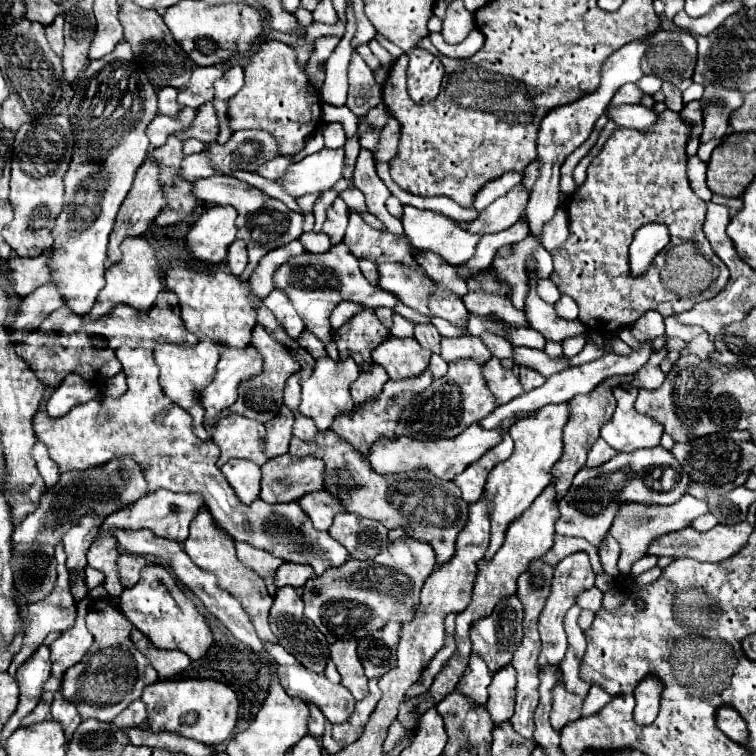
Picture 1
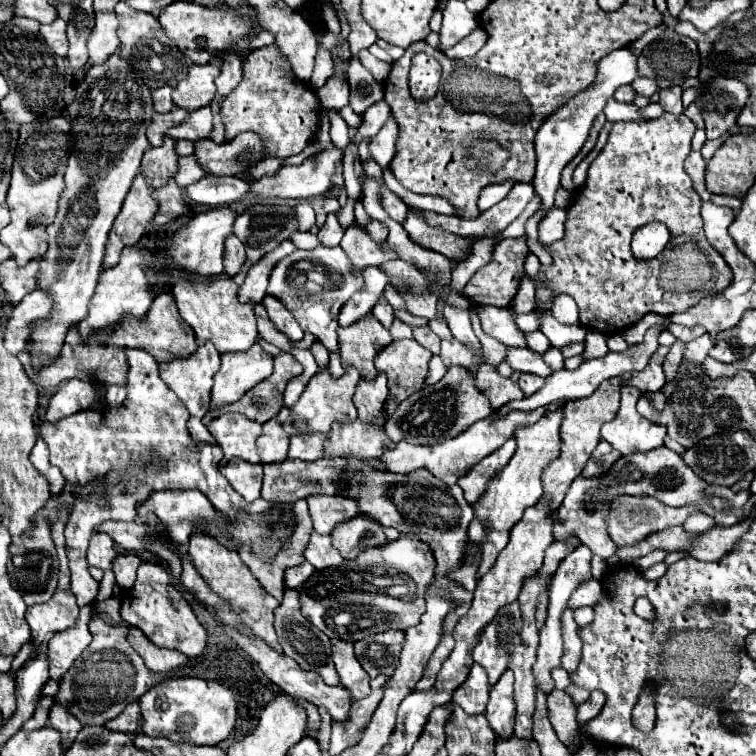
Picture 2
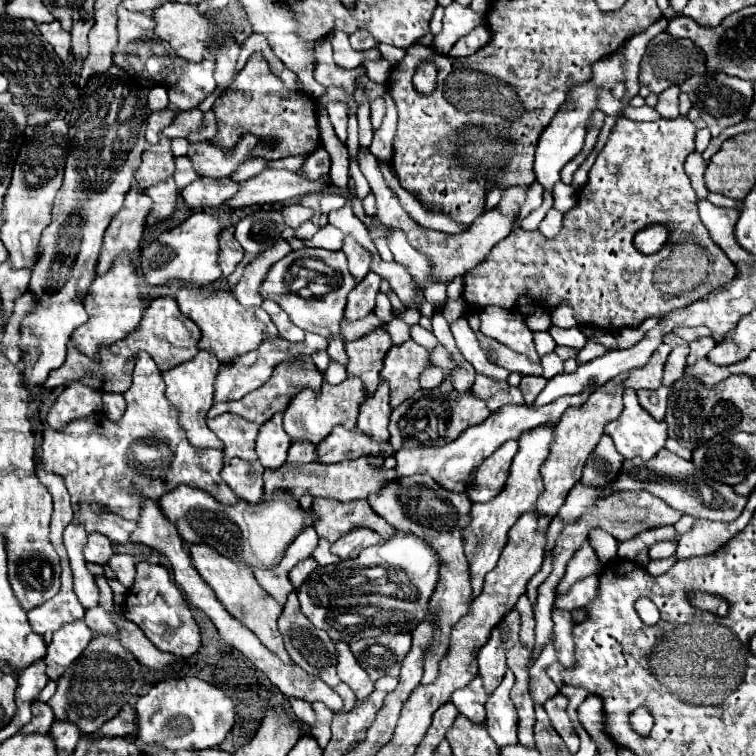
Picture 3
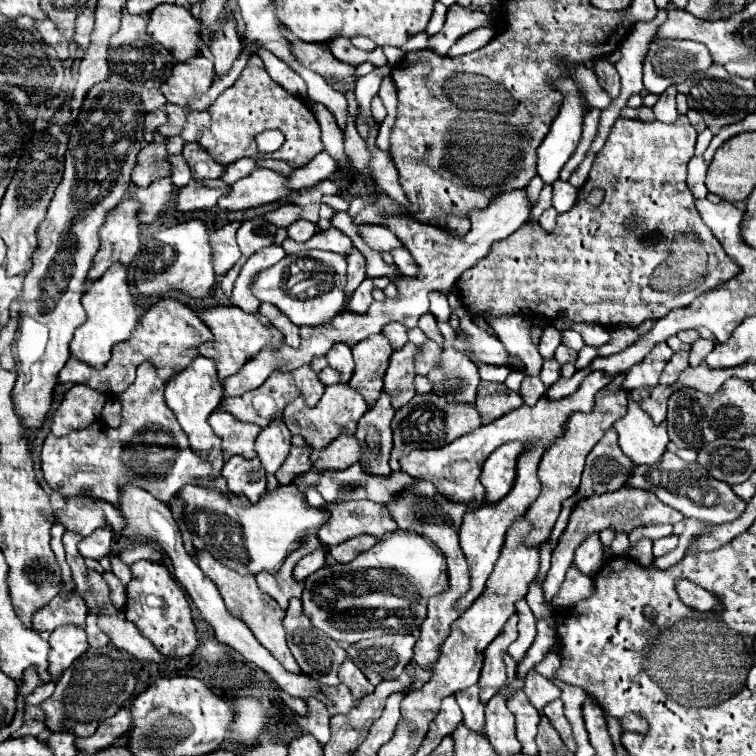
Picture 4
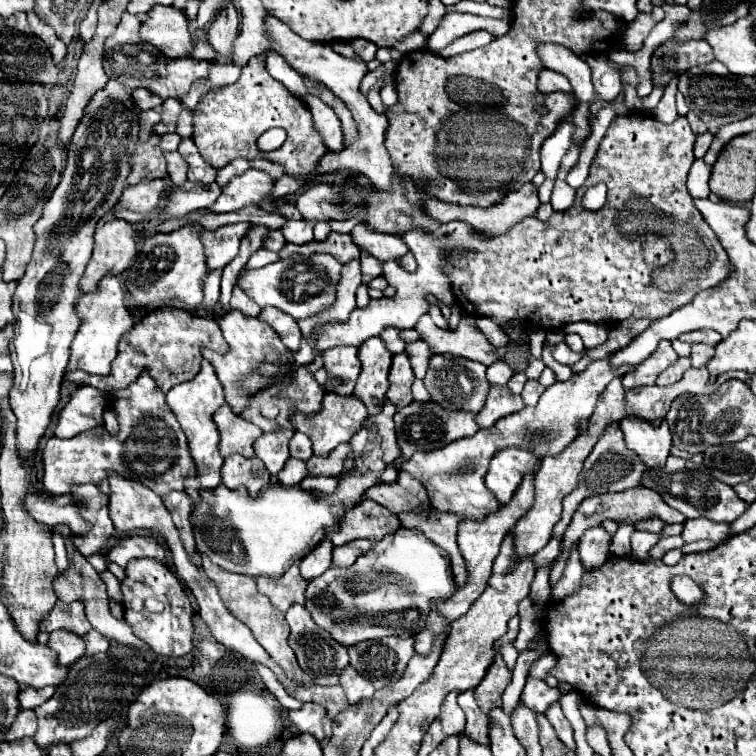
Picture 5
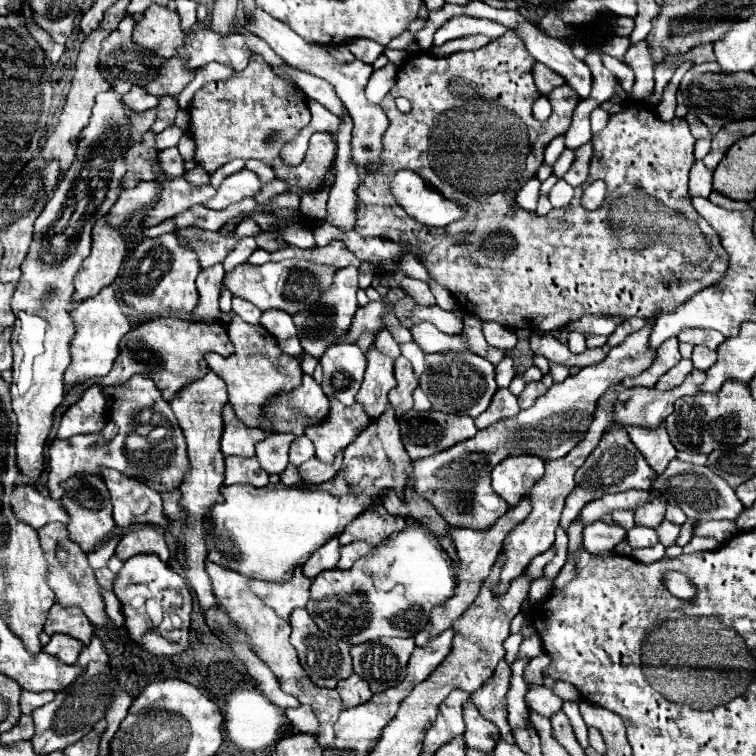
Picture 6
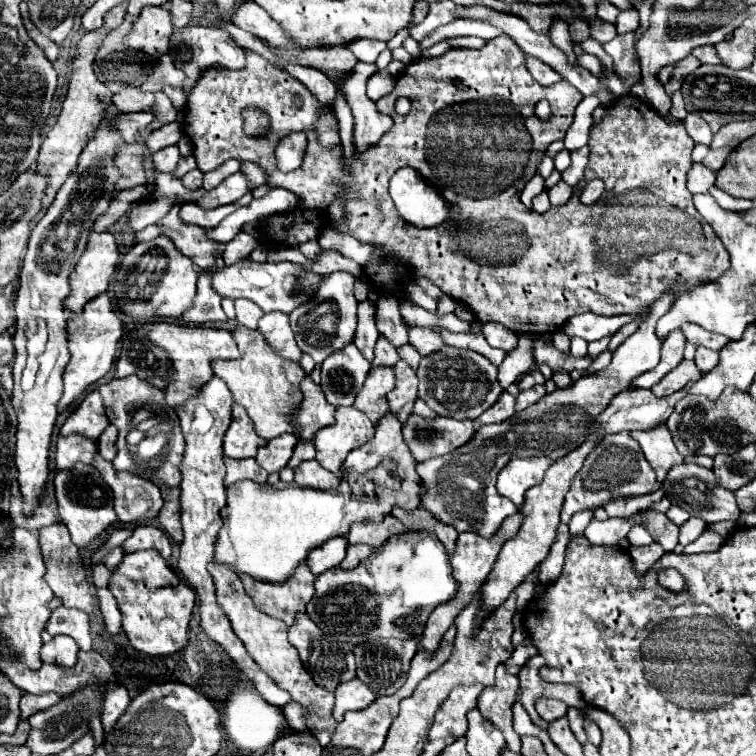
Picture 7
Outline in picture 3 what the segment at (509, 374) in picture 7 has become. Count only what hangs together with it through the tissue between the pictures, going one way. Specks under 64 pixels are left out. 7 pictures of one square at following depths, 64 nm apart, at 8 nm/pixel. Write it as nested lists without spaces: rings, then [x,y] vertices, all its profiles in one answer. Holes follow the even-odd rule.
[[[462,316],[460,320],[456,320],[452,326],[452,334],[456,338],[456,344],[460,348],[460,352],[464,354],[464,358],[476,368],[478,374],[484,374],[488,378],[494,378],[494,380],[506,380],[508,378],[508,370],[501,366],[492,364],[484,352],[480,352],[480,344],[472,332],[472,328],[468,326],[468,320]]]

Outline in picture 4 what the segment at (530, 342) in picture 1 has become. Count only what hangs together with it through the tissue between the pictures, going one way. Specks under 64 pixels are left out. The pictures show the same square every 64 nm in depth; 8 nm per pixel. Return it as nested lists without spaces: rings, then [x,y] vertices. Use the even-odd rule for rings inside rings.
[[[546,326],[546,330],[544,330],[544,334],[542,334],[542,338],[540,338],[540,346],[538,346],[538,352],[540,352],[540,356],[544,358],[544,360],[548,360],[548,358],[552,358],[554,356],[554,350],[560,346],[560,342],[562,342],[562,332],[558,330],[558,328],[554,328],[554,326]]]

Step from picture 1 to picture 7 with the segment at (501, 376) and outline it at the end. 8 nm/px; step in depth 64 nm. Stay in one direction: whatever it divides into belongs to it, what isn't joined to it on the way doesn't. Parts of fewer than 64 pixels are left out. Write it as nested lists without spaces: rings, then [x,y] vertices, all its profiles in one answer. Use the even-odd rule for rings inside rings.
[[[502,392],[500,400],[488,408],[480,418],[474,420],[474,428],[478,430],[478,426],[484,426],[484,424],[500,424],[504,420],[508,420],[512,414],[514,414],[514,396],[510,396],[508,392]]]

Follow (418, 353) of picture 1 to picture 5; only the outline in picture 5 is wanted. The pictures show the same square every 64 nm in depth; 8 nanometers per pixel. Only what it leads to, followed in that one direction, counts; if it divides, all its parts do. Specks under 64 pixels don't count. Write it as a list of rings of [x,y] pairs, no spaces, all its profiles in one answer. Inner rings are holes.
[[[396,354],[392,358],[392,370],[390,370],[390,390],[388,390],[388,400],[396,406],[396,408],[404,408],[412,402],[412,382],[414,382],[414,372],[410,366],[408,356]]]

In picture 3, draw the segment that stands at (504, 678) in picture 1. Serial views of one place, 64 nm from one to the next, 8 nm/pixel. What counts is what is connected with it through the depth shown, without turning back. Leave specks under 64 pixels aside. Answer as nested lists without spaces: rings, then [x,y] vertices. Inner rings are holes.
[[[506,670],[502,684],[486,702],[486,728],[490,738],[502,750],[510,744],[516,744],[516,708],[512,708],[510,690],[514,686],[512,670]]]

